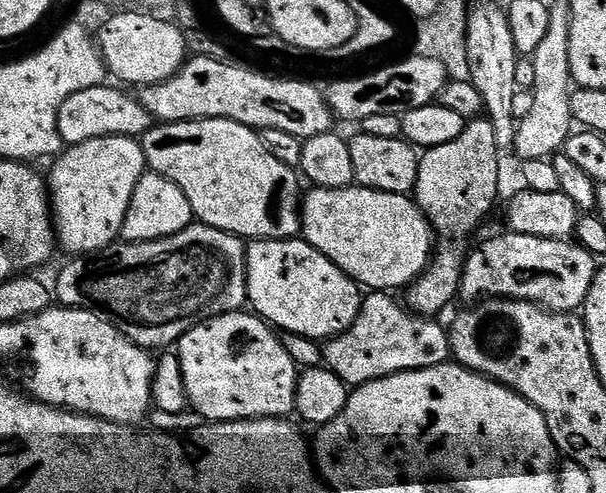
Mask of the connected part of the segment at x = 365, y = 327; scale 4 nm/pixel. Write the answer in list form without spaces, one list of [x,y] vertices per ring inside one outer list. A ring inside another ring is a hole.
[[[369,293],[364,296],[361,311],[357,314],[357,320],[354,321],[351,326],[346,329],[346,331],[342,335],[335,335],[332,339],[328,340],[324,344],[323,347],[323,363],[324,366],[328,367],[329,370],[335,372],[339,378],[341,378],[344,383],[349,384],[350,388],[361,387],[365,383],[370,383],[371,381],[375,381],[376,379],[386,379],[387,377],[391,377],[392,375],[398,375],[399,373],[403,373],[404,371],[422,371],[423,369],[427,369],[428,367],[434,367],[435,365],[439,365],[440,363],[448,363],[451,359],[451,352],[449,349],[449,333],[448,330],[444,326],[440,327],[437,324],[438,320],[433,317],[426,317],[423,315],[419,315],[414,313],[408,306],[402,305],[400,307],[399,304],[393,300],[394,296],[389,293]]]

